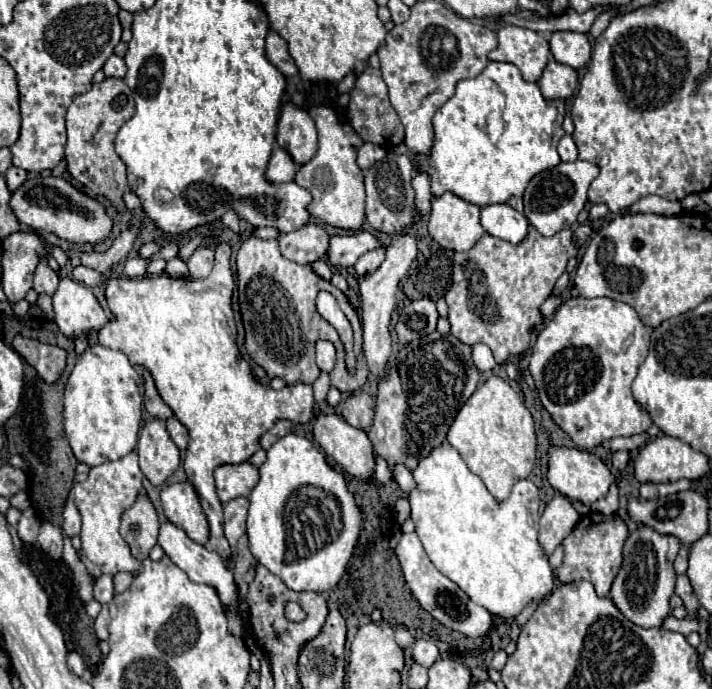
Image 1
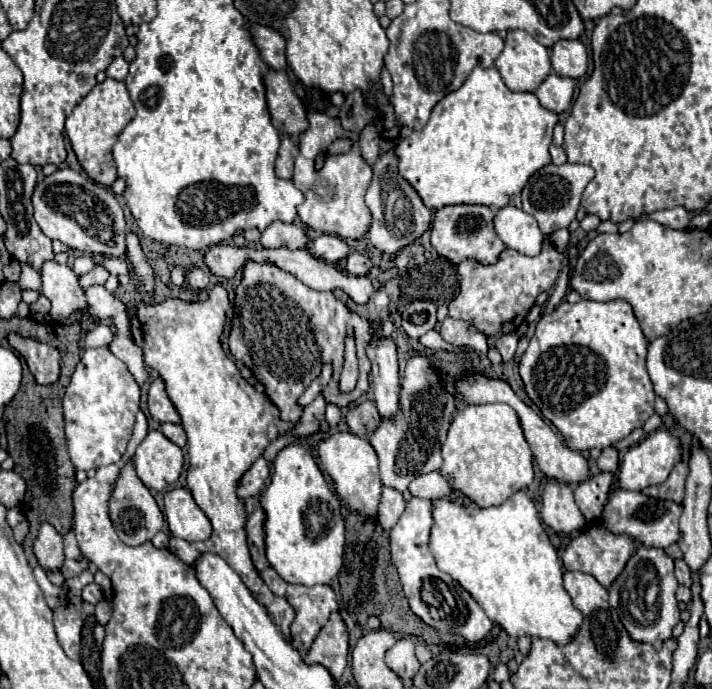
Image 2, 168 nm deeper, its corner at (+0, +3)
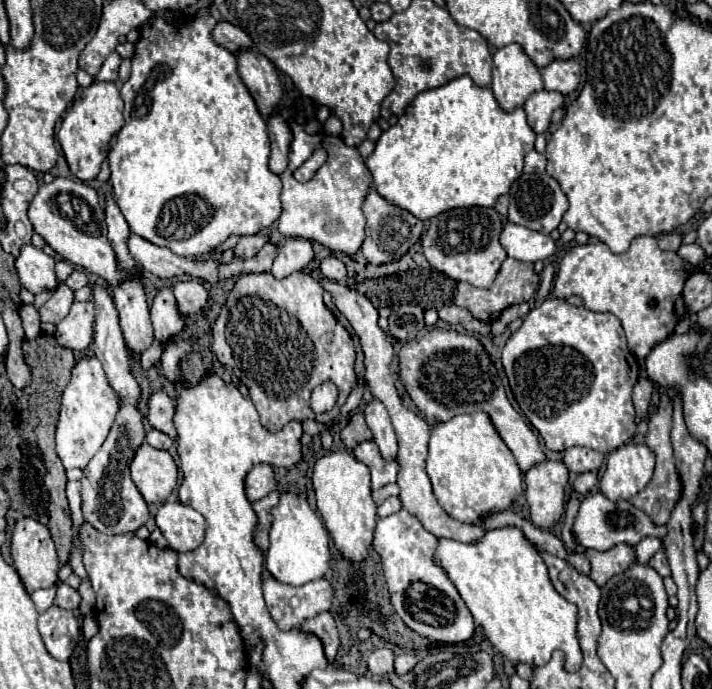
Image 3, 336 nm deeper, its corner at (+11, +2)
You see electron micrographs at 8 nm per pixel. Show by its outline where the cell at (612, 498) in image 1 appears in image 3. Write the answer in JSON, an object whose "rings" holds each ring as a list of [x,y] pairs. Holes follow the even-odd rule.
{"rings":[[[579,473],[575,483],[573,483],[573,491],[579,499],[583,499],[585,495],[589,495],[589,491],[597,485],[597,473]]]}

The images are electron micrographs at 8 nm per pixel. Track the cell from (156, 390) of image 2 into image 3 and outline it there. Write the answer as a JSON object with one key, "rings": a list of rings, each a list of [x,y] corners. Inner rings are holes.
{"rings":[[[155,391],[155,393],[149,395],[147,421],[149,421],[151,427],[167,433],[171,439],[177,437],[175,425],[173,425],[173,413],[175,413],[175,403],[167,393]]]}

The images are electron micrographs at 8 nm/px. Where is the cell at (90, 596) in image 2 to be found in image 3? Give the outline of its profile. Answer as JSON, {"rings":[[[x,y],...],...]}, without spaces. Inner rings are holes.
{"rings":[[[59,583],[59,589],[57,589],[57,595],[55,595],[55,603],[63,609],[77,609],[79,603],[81,603],[81,595],[77,589],[69,587],[67,583]]]}

